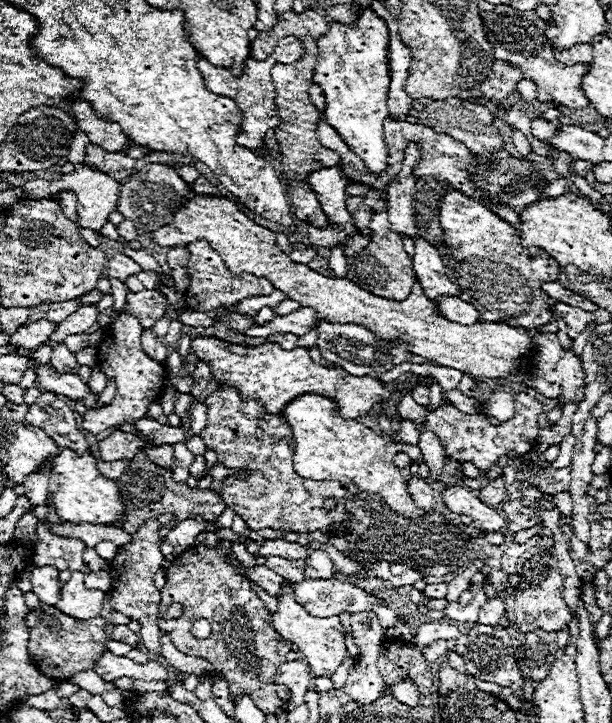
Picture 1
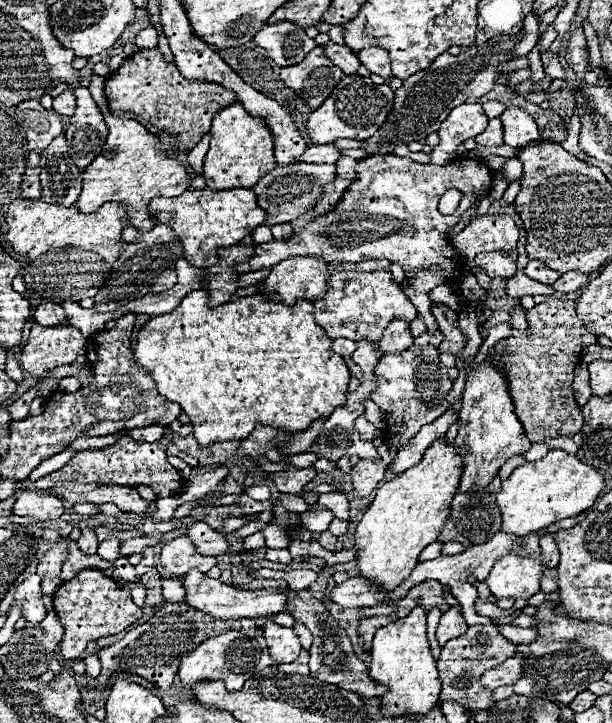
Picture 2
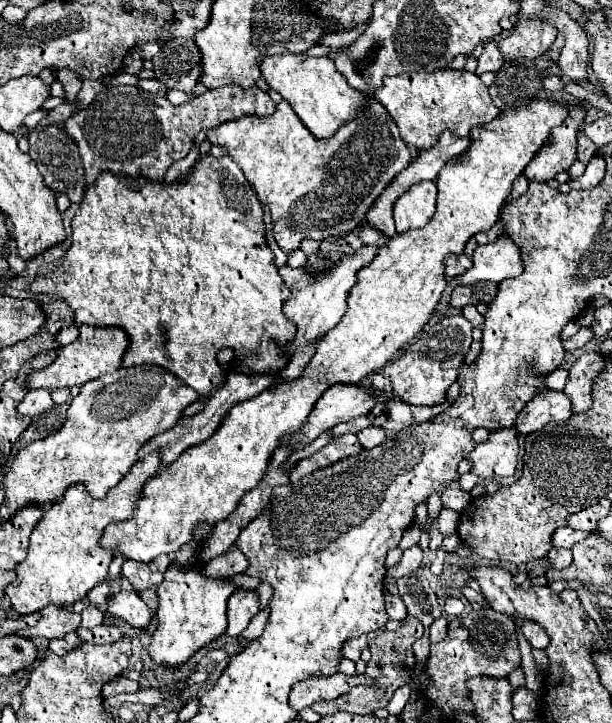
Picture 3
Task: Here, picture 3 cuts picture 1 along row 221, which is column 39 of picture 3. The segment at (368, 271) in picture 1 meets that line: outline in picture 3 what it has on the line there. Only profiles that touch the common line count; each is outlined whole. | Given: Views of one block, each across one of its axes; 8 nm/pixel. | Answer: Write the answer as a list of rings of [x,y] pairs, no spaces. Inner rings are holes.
[[[80,326],[80,336],[74,344],[62,346],[58,350],[56,360],[42,368],[42,370],[32,370],[26,378],[28,388],[46,388],[46,390],[56,390],[60,386],[82,386],[90,380],[96,380],[98,376],[116,372],[122,366],[122,358],[124,352],[128,350],[128,334],[124,330],[120,330],[118,326],[106,326],[106,328],[98,328],[98,326]]]

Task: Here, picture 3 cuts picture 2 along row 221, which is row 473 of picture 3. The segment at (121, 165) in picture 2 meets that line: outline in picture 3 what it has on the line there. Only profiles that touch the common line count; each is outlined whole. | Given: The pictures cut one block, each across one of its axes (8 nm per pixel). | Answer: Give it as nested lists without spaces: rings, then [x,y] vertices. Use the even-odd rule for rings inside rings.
[[[158,450],[148,452],[102,500],[92,498],[84,484],[74,484],[64,492],[62,500],[40,518],[30,534],[28,556],[16,566],[16,580],[6,588],[6,596],[18,614],[40,612],[48,604],[74,604],[106,578],[114,552],[100,546],[104,528],[110,522],[130,518],[142,484],[158,474],[160,458],[162,454]]]

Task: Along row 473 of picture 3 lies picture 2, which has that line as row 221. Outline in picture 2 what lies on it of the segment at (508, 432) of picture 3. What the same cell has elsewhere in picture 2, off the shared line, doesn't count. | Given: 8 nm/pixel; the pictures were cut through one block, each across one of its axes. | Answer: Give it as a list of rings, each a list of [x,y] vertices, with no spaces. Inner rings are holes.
[[[482,214],[456,234],[452,244],[462,258],[474,258],[486,250],[512,250],[516,240],[518,228],[508,214]]]

